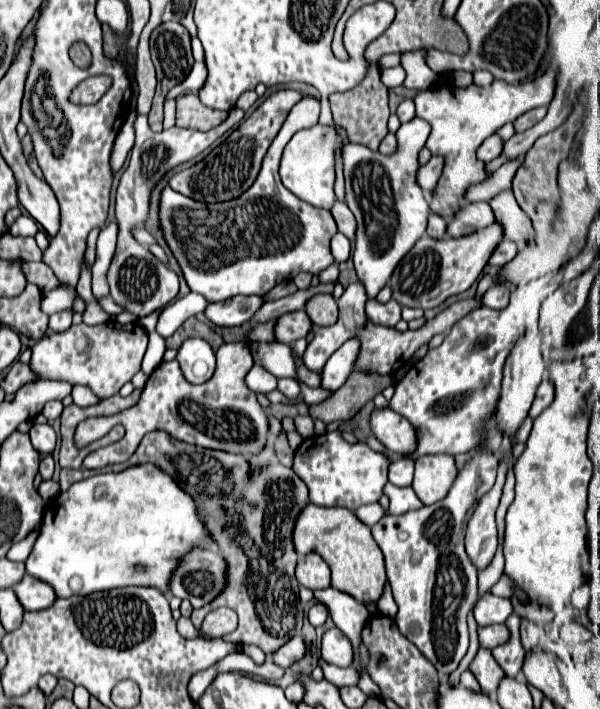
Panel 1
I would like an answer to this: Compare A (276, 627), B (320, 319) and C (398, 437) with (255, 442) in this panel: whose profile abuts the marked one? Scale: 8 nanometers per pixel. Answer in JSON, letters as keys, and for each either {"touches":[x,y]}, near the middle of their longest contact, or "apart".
{"A":{"touches":[178,440]},"B":"apart","C":"apart"}

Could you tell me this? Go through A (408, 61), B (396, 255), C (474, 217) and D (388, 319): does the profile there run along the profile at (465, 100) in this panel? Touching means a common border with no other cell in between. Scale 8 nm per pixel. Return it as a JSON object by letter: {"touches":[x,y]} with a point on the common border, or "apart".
{"A":{"touches":[427,89]},"B":{"touches":[429,125]},"C":{"touches":[455,212]},"D":"apart"}

